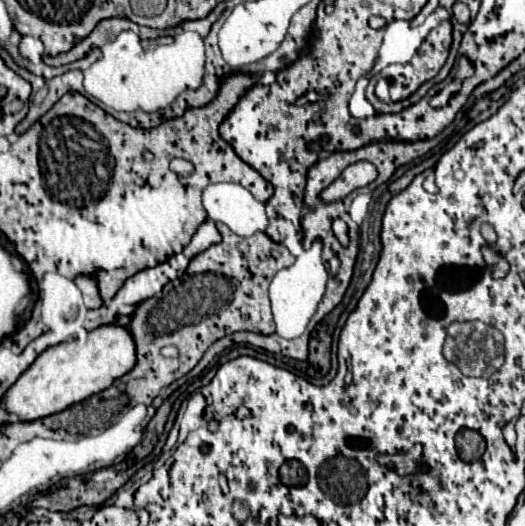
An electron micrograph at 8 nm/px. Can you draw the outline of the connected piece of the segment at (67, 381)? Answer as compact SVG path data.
M113 324L99 326L89 332L87 340L73 340L47 348L33 362L33 366L7 390L1 402L7 414L17 416L21 422L33 422L67 410L69 406L103 392L133 366L135 344L129 330Z

